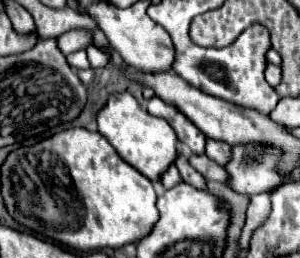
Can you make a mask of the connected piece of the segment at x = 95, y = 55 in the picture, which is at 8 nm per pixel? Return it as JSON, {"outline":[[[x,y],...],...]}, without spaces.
{"outline":[[[92,47],[92,49],[88,49],[88,61],[90,61],[92,69],[96,69],[96,67],[104,67],[108,63],[108,57],[106,57],[106,53]]]}

